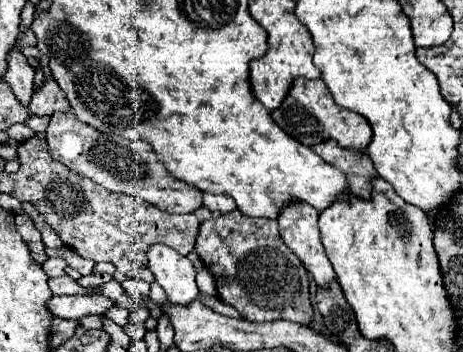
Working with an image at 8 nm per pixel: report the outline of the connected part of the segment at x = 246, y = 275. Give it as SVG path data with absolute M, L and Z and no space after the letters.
M239 210L201 222L195 252L213 272L221 302L239 310L249 322L289 320L309 324L313 308L309 300L309 274L301 260L279 236L275 220L247 218Z

